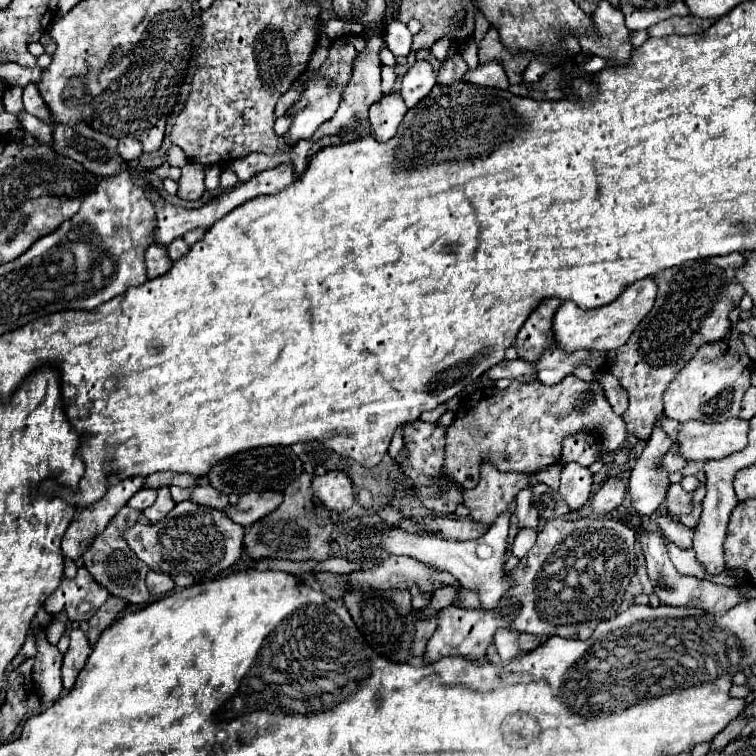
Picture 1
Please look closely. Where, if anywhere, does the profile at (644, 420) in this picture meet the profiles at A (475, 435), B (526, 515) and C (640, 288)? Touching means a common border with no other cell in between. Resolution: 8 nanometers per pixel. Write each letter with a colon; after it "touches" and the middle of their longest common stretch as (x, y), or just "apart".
A: touches (624, 424)
B: apart
C: touches (641, 319)

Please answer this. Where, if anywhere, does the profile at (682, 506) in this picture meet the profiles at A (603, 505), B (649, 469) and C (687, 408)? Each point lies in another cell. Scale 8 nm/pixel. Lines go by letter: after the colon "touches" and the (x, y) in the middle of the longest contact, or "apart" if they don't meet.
A: apart
B: touches (664, 496)
C: apart

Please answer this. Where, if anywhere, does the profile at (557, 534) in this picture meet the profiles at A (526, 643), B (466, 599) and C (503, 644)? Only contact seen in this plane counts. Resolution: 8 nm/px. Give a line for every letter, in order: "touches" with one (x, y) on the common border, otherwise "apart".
A: touches (531, 634)
B: touches (469, 608)
C: touches (502, 629)

